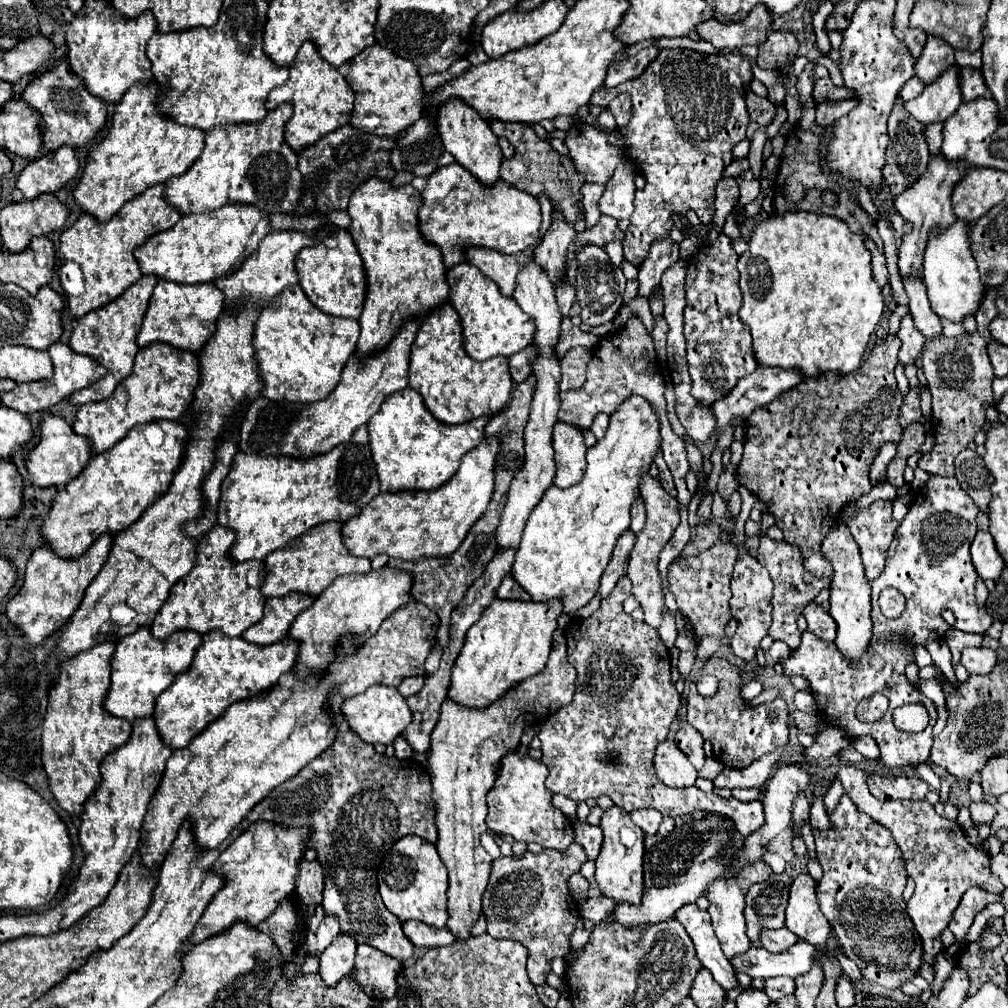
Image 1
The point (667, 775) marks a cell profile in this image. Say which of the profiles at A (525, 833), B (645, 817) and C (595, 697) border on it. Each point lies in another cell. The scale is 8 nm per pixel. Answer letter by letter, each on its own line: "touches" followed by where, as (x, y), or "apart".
A: apart
B: apart
C: touches (657, 774)

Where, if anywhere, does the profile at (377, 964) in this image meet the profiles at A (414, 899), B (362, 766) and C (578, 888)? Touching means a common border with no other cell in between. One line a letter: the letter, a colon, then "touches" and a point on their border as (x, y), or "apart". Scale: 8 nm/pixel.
A: apart
B: touches (379, 950)
C: apart

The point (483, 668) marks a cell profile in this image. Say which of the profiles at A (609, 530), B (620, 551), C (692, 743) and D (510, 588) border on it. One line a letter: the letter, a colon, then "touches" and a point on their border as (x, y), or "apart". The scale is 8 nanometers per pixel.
A: touches (549, 600)
B: apart
C: apart
D: touches (513, 599)

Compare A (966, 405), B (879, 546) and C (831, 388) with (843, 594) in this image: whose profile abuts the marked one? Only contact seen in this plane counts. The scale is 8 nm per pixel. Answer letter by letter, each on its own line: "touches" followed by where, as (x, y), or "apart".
A: apart
B: touches (858, 548)
C: touches (822, 547)

